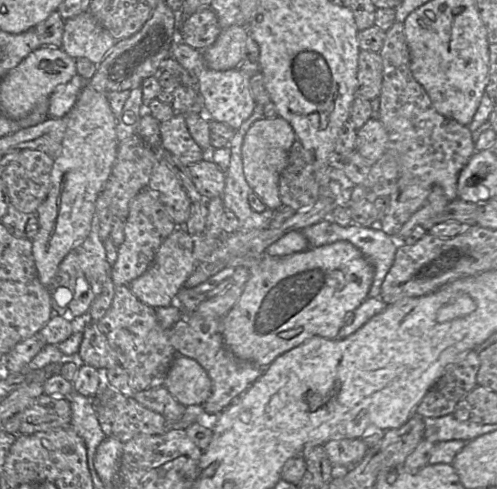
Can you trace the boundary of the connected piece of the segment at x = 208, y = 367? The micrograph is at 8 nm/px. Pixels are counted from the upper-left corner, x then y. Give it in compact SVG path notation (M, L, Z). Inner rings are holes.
M191 312L182 313L182 318L170 329L170 341L176 353L194 359L207 372L211 383L211 395L201 406L205 413L209 415L220 414L224 411L240 394L246 391L263 373L265 367L260 367L253 362L237 358L225 345L221 333L221 318L202 317L191 315Z

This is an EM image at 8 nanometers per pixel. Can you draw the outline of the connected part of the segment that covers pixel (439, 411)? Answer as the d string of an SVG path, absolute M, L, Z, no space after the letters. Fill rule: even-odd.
M469 351L446 368L443 375L415 408L422 418L438 418L454 412L456 405L477 386L479 355Z

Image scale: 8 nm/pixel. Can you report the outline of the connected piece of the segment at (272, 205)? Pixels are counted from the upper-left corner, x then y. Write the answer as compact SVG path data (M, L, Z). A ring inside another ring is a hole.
M279 116L256 121L245 135L242 160L246 181L270 210L277 210L282 205L279 192L280 176L287 165L289 151L295 141L296 135L292 126Z

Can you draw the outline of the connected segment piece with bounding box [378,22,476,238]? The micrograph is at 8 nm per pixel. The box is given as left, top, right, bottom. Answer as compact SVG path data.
M394 23L385 33L385 42L379 52L383 82L378 119L388 134L386 153L393 155L399 165L399 179L379 225L384 233L395 238L412 214L422 207L434 185L443 189L449 201L457 198L458 175L476 150L468 126L439 114L425 89L414 78L404 23Z

